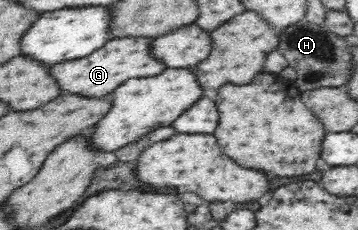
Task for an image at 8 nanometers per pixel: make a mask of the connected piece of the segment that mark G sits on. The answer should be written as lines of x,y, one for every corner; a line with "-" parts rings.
153,37
113,38
87,57
50,66
50,72
57,78
64,93
80,93
85,97
109,96
127,80
137,77
153,77
168,68
153,55
153,40

